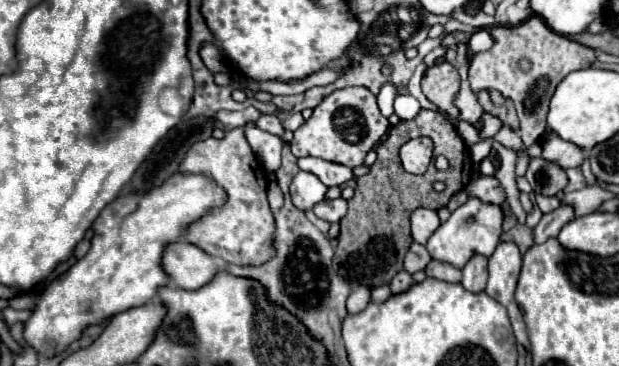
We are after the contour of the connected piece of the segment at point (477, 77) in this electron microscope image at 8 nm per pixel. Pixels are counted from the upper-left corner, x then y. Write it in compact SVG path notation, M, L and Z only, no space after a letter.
M531 16L529 20L525 20L523 24L517 26L495 26L489 30L489 34L493 36L495 44L487 50L487 52L479 52L473 56L471 64L469 64L469 84L473 92L479 90L499 90L505 98L511 98L515 102L519 120L521 120L521 136L523 142L527 146L535 144L543 132L547 130L547 112L549 112L549 100L557 88L557 84L575 70L583 70L589 68L595 62L595 50L581 46L573 40L567 40L565 36L555 34L551 28L545 26L545 22L539 16Z

